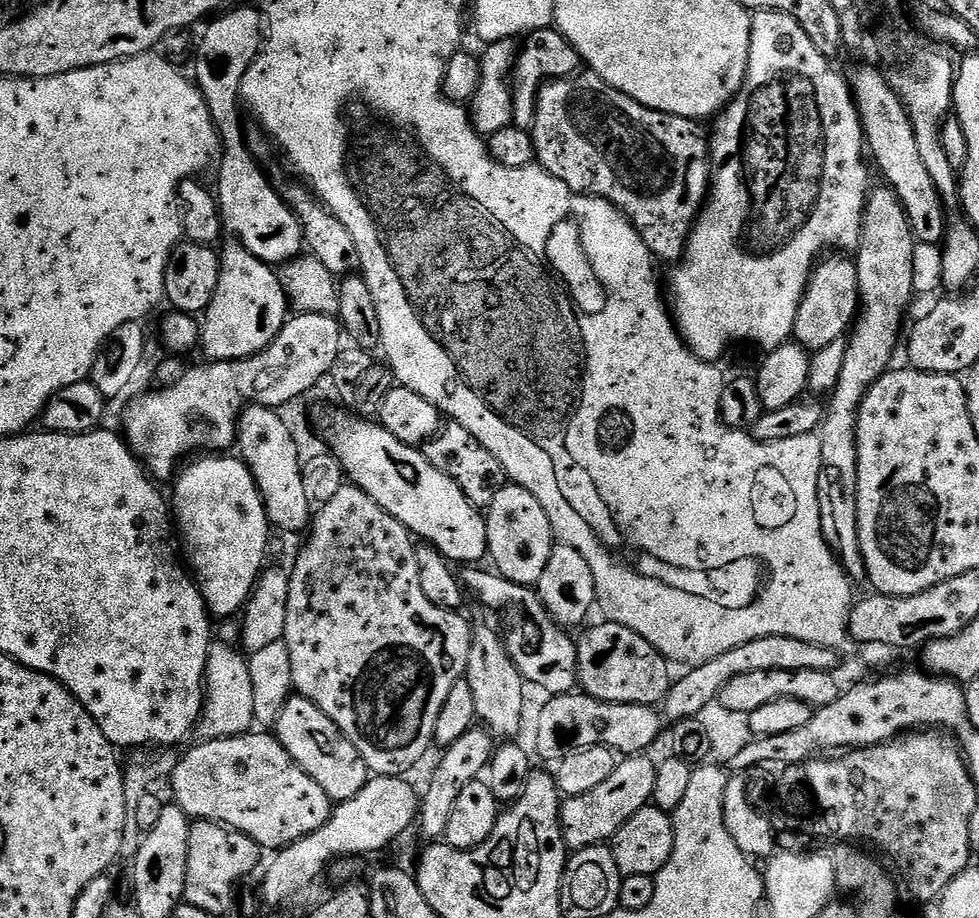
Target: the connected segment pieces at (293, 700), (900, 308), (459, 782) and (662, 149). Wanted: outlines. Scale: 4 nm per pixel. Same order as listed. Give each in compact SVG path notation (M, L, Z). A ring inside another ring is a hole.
M292 694L282 706L274 725L274 735L286 754L294 758L296 765L306 770L306 774L310 774L310 778L314 778L314 782L326 790L329 800L349 800L368 785L370 773L356 747L344 737L338 726L334 726L334 722L330 722L330 718L326 718L326 714L322 714L322 710L318 710L318 706L314 706L314 702L304 696Z
M881 186L881 188L873 187L868 193L868 201L864 207L864 225L862 226L862 238L860 239L860 246L855 253L854 261L857 268L857 286L860 291L859 294L859 311L854 323L850 328L850 335L847 337L848 345L846 346L846 359L842 365L842 374L838 378L838 386L834 386L834 390L830 393L830 401L827 405L824 421L820 424L819 438L822 442L822 466L824 469L818 474L818 506L820 507L820 517L822 518L822 534L826 538L826 542L831 546L833 554L837 560L840 561L841 566L844 568L844 572L847 574L849 580L853 582L867 581L868 571L866 570L866 562L864 561L862 554L862 546L860 545L860 539L858 538L858 438L856 437L856 427L858 426L858 414L860 413L860 407L862 402L866 398L866 394L870 390L870 386L874 386L874 382L878 382L878 378L884 375L893 367L894 361L892 361L892 355L896 352L896 343L901 343L902 332L900 336L900 327L904 324L904 315L908 312L908 307L912 304L914 299L914 250L916 249L918 241L915 236L912 235L912 224L908 220L906 210L902 206L902 202L898 198L896 191L887 186Z
M473 726L469 732L462 734L462 738L458 738L458 742L443 749L444 757L433 770L432 777L428 780L428 789L423 789L420 801L418 829L425 836L425 841L436 842L443 837L446 826L450 826L450 814L454 810L454 802L458 802L458 794L462 794L462 790L466 790L472 780L481 779L482 773L489 767L493 751L494 737L483 726Z
M584 70L577 75L565 76L562 80L550 80L543 84L536 98L536 117L530 131L532 133L532 149L536 152L535 163L543 171L550 173L551 176L558 178L562 182L566 182L566 186L570 186L572 192L581 196L595 196L598 200L609 200L638 230L642 242L646 242L646 246L657 261L672 260L671 262L676 262L684 255L684 249L688 246L688 236L692 232L692 226L696 222L700 209L704 207L710 191L712 166L709 157L709 137L700 127L701 125L697 121L690 118L682 118L681 116L666 114L665 112L642 106L634 98L622 94L616 88L611 88L595 72Z

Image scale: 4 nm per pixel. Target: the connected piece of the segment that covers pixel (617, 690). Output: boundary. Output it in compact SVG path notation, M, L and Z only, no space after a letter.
M603 623L585 627L584 637L576 640L578 684L584 695L602 702L663 705L674 683L669 661L642 634L621 624Z

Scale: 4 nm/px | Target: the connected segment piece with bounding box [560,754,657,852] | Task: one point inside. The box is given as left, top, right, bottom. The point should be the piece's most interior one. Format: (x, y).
(587, 819)

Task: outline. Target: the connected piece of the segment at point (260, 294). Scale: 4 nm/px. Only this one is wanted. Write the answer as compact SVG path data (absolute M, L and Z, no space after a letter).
M226 240L224 249L221 247L218 252L218 290L214 290L214 298L210 298L210 306L202 314L198 341L199 351L204 351L203 359L213 364L245 360L266 350L278 338L290 315L288 296L277 269L256 258L239 240Z

